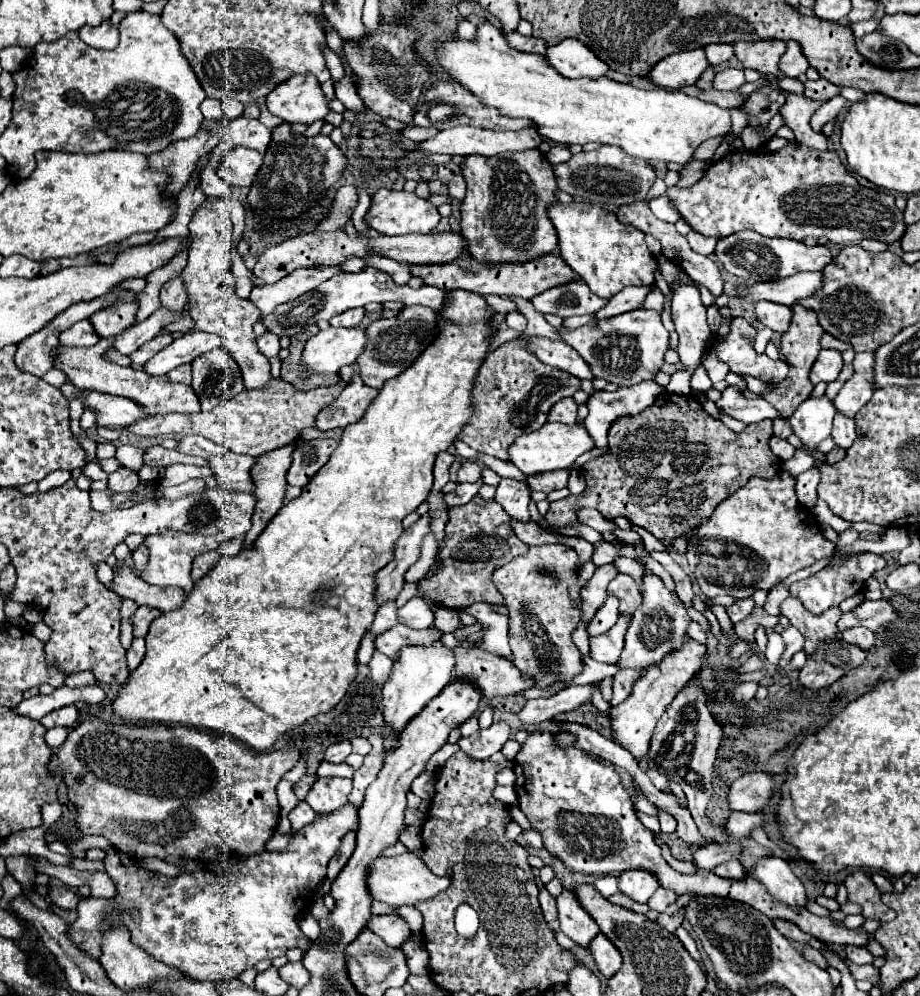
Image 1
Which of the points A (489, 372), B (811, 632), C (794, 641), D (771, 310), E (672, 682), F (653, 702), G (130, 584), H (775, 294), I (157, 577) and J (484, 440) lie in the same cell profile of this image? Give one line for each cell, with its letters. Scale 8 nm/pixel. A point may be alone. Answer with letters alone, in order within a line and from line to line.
A J
B
C
D
E F
G
H
I

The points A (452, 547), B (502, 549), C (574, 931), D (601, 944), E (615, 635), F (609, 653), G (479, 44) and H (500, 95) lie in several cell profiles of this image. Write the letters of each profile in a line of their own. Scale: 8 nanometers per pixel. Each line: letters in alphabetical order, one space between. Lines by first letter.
A B
C
D
E F
G H

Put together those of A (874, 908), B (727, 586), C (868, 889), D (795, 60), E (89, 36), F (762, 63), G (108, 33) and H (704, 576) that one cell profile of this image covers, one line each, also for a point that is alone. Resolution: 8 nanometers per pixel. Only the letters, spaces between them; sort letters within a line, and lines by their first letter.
A C
B H
D
E G
F

